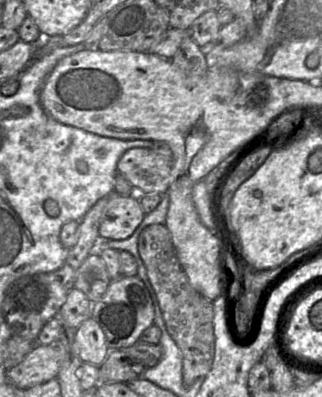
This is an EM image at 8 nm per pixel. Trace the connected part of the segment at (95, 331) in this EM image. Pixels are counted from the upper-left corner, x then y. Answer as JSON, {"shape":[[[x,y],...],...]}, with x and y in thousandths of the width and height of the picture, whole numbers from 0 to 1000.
{"shape":[[[289,798],[236,829],[233,859],[258,914],[314,922],[342,887],[326,841]]]}

